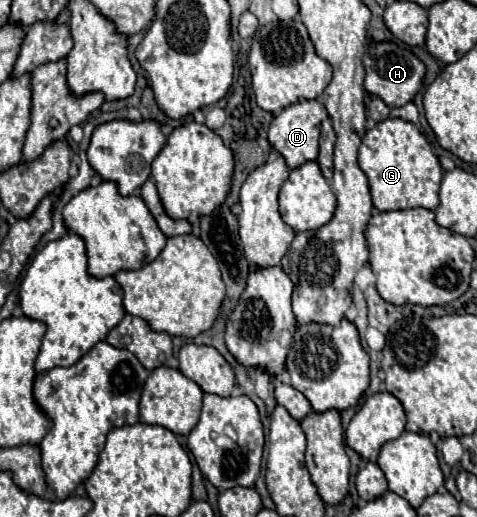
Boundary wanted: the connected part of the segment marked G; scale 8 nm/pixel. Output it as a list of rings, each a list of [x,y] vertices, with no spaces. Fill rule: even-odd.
[[[388,117],[376,123],[362,139],[358,163],[368,177],[372,203],[378,211],[398,211],[412,207],[424,207],[432,211],[438,207],[442,167],[432,153],[430,143],[416,125],[398,117]]]

